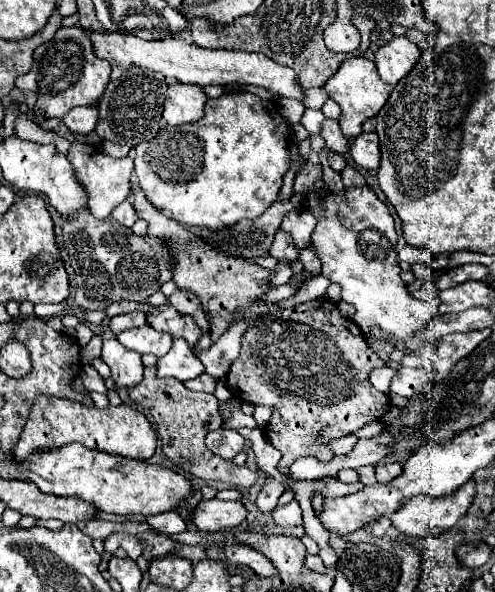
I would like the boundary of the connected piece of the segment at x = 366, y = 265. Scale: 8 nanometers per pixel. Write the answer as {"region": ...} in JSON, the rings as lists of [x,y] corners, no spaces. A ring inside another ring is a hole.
{"region":[[[353,187],[343,195],[329,195],[321,199],[321,203],[325,207],[325,219],[317,223],[311,243],[321,257],[321,274],[331,282],[339,283],[343,289],[341,299],[357,309],[353,321],[363,329],[365,335],[369,335],[373,327],[379,327],[393,339],[407,343],[405,347],[409,351],[429,343],[419,339],[415,333],[437,315],[441,301],[433,299],[427,303],[415,299],[403,285],[395,253],[397,235],[389,209],[369,187]]]}

